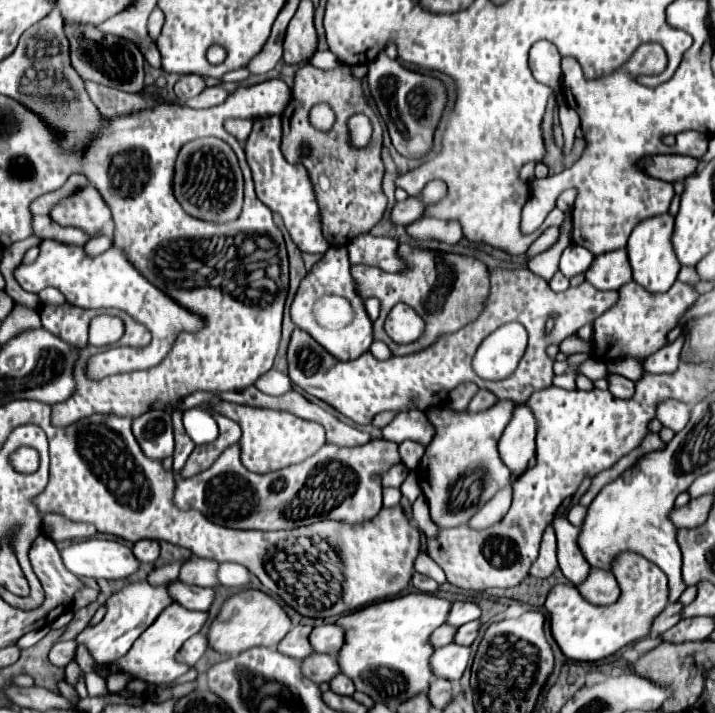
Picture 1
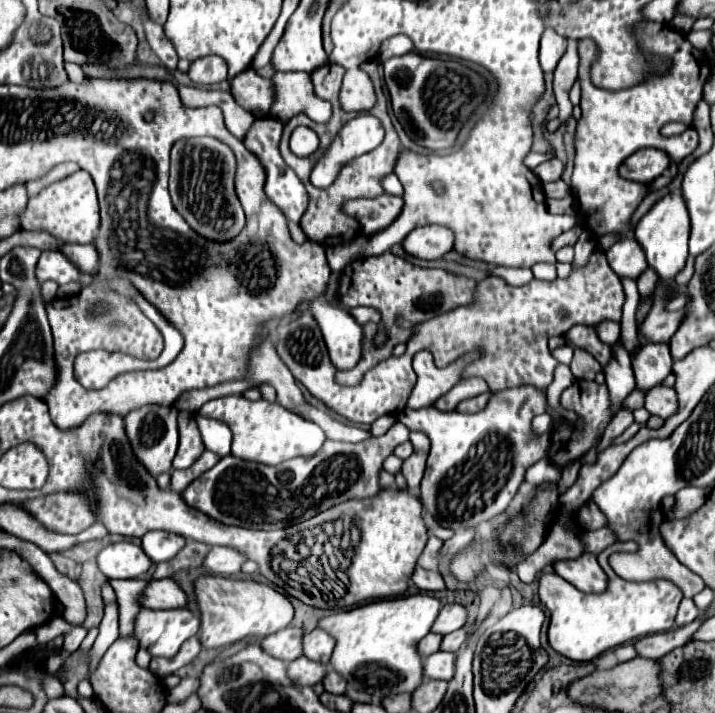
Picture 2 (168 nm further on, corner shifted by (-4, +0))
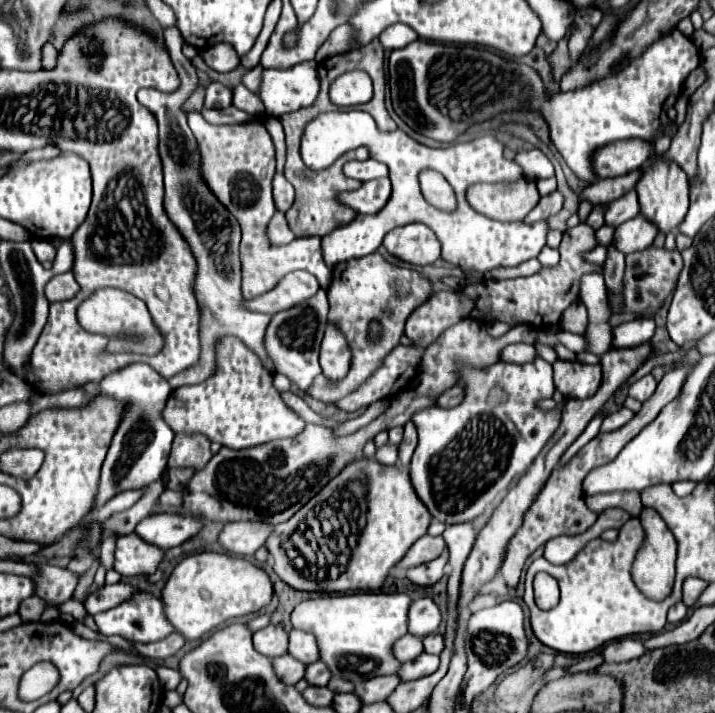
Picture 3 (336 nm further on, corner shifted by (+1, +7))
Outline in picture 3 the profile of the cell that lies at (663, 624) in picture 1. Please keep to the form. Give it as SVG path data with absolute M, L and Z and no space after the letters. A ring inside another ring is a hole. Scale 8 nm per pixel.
M677 602L677 604L671 606L667 620L669 620L671 624L679 624L679 622L685 618L685 614L687 614L687 606L685 606L683 602Z

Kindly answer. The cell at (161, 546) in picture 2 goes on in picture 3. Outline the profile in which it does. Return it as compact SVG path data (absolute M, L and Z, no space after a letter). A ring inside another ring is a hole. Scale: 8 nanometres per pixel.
M161 514L161 516L147 516L143 518L135 532L149 544L155 544L161 550L175 548L195 536L199 528L203 526L201 520L191 518L191 516L171 516L171 514Z

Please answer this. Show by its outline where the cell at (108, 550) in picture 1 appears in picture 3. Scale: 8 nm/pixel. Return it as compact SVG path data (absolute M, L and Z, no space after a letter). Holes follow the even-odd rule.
M135 532L119 536L115 542L115 570L121 576L153 574L163 558L163 550L141 540Z

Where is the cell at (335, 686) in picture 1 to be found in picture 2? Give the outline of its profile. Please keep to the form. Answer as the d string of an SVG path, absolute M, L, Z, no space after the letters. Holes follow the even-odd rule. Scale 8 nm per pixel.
M328 669L326 677L322 679L322 685L324 685L324 691L328 693L334 693L334 695L342 695L344 689L346 689L346 681L332 669Z

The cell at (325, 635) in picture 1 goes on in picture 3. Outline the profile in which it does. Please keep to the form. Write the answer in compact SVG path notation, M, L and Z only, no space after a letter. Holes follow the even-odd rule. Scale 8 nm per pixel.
M291 630L289 632L289 654L305 664L319 660L319 646L317 638L303 630Z

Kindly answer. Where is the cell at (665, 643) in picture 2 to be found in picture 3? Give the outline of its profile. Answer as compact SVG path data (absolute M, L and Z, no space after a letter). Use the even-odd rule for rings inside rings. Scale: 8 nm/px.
M621 638L615 642L609 642L603 648L605 662L629 662L635 658L641 658L647 652L643 640L637 638Z

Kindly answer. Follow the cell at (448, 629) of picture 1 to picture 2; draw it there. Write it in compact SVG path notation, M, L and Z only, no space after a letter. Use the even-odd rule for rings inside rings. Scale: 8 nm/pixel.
M428 633L416 647L418 655L420 657L428 657L432 653L436 653L440 649L440 641L442 641L442 635L436 635L436 633Z

